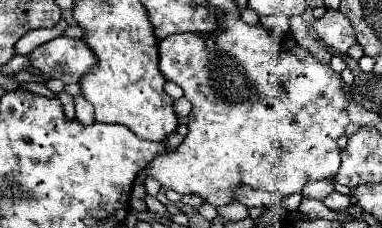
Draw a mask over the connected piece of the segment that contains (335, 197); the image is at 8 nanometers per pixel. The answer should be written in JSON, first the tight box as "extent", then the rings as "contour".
{"extent":[323,191,351,209],"contour":[[[333,191],[331,195],[327,195],[327,199],[325,199],[323,203],[325,203],[329,209],[347,209],[347,207],[351,207],[351,197]]]}

